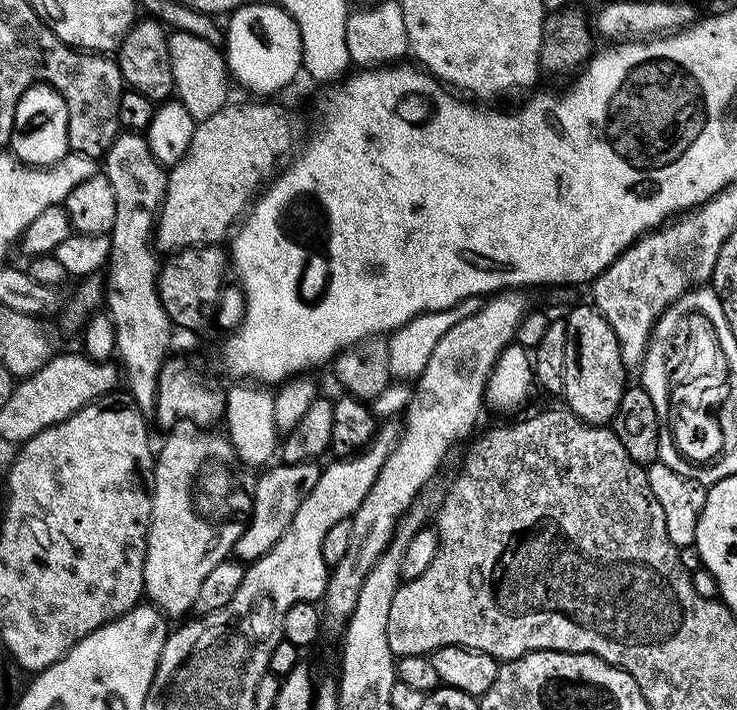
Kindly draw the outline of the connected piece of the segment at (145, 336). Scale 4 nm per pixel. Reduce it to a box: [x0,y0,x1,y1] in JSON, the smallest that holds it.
[102,131,174,410]

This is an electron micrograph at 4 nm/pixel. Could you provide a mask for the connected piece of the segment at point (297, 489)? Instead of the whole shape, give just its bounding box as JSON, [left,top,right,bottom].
[234,463,322,562]

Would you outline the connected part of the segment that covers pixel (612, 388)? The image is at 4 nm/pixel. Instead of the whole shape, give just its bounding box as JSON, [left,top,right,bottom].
[563,303,626,425]

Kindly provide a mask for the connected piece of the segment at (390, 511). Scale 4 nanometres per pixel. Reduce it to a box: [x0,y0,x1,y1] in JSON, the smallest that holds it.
[322,290,530,626]

